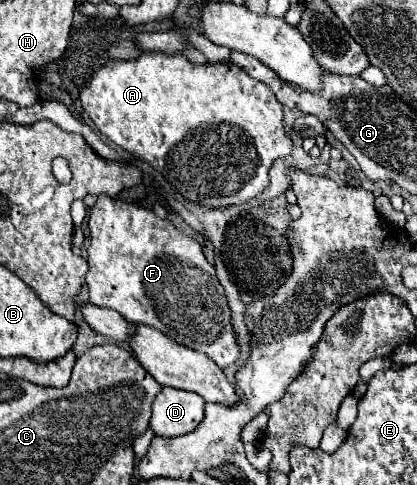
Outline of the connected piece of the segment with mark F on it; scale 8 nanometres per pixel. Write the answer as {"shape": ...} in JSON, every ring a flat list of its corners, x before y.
{"shape":[[101,195,91,207,89,231,91,245,87,249,87,285,93,305,115,309,127,321,149,325,171,337,175,343,205,353,219,367,227,367,239,359,241,349,231,325,231,309,227,305,225,291,215,275,215,267,205,259,201,245,195,239,175,229,171,221,159,219,151,209,123,199,111,199,107,195]]}

